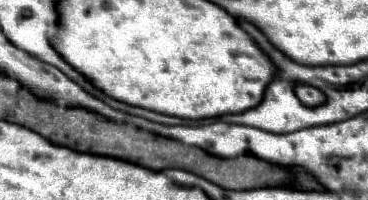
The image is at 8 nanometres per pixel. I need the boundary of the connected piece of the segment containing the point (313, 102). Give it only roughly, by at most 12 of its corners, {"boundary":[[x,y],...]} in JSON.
{"boundary":[[297,84],[295,94],[305,106],[325,104],[325,94],[313,86]]}

